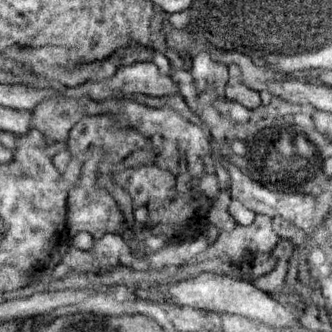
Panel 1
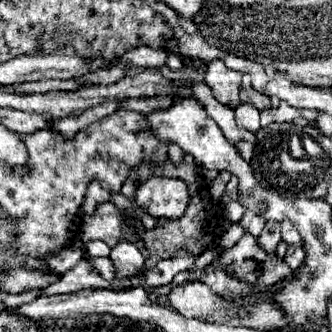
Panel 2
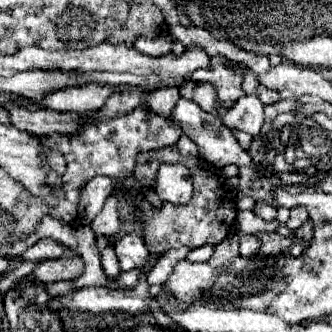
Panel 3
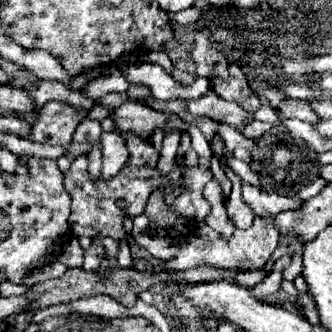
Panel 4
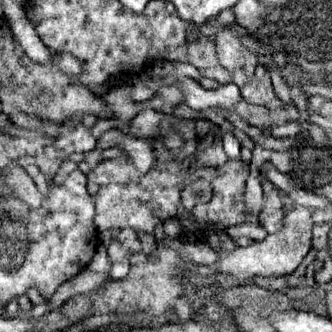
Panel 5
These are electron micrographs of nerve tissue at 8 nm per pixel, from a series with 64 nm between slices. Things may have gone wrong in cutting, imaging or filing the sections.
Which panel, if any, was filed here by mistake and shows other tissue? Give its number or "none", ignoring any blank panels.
none

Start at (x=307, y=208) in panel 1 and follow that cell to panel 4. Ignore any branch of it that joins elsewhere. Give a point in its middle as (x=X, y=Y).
(x=261, y=203)

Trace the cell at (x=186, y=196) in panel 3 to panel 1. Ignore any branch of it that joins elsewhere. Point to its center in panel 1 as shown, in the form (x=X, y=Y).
(x=143, y=182)

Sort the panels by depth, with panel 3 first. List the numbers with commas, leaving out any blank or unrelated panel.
3, 2, 1, 4, 5

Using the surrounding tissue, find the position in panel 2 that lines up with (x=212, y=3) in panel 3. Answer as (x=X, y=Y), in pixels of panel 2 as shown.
(x=212, y=12)

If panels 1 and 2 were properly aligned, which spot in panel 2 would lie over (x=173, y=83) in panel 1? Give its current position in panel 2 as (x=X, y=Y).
(x=187, y=86)

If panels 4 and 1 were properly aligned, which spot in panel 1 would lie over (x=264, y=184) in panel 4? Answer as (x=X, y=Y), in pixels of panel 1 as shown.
(x=265, y=180)

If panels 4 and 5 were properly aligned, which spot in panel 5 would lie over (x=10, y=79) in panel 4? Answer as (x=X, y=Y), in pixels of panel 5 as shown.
(x=37, y=83)

